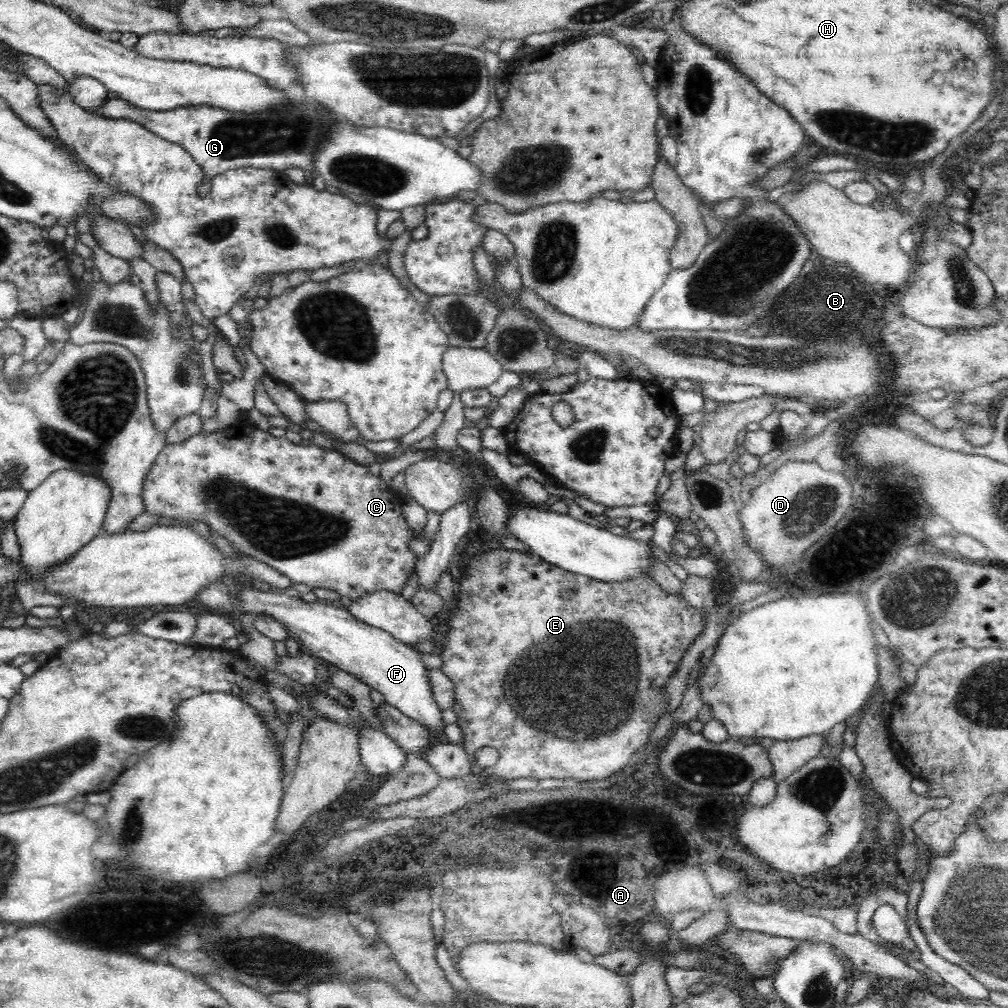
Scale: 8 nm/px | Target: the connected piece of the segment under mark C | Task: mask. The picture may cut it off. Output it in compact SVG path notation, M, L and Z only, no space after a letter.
M248 421L236 423L232 427L220 430L214 433L196 434L180 442L180 444L165 444L156 456L154 466L150 468L145 481L145 494L143 495L144 505L148 513L160 515L164 523L181 523L202 528L203 530L212 530L216 537L224 536L228 538L231 546L237 552L250 555L268 565L272 566L288 577L292 582L307 584L313 588L326 588L326 590L336 590L340 596L347 596L350 600L358 600L370 592L388 592L400 593L408 576L415 572L418 556L410 549L410 540L418 539L418 534L411 530L406 523L406 518L402 513L403 497L396 494L391 486L384 481L380 475L375 476L370 473L367 466L354 462L352 459L344 456L338 449L322 449L313 445L309 441L302 444L294 442L283 437L274 437L268 432L263 432Z

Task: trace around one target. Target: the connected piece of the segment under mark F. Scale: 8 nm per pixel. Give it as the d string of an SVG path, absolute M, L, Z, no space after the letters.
M214 582L198 592L192 600L218 614L239 614L243 610L254 616L264 613L274 617L308 654L328 660L338 666L339 670L359 678L371 689L378 690L390 706L427 728L435 741L444 740L447 724L442 709L432 695L427 666L413 645L404 644L388 632L356 620L348 608L338 608L319 601L305 602L301 597L292 598L277 589L260 591L254 587L239 588L239 595L241 602L232 599L222 582Z

